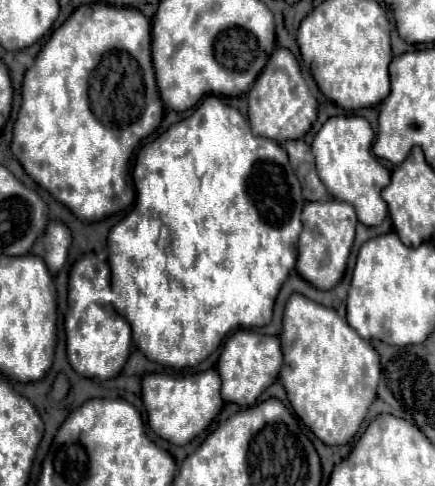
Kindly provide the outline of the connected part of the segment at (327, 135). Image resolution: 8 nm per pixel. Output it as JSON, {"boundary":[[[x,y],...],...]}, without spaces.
{"boundary":[[[331,117],[321,131],[315,135],[311,151],[317,161],[317,173],[327,187],[327,191],[349,205],[355,207],[357,219],[363,225],[381,225],[387,217],[387,203],[381,197],[381,189],[389,185],[391,173],[383,167],[371,151],[373,129],[365,117]]]}

